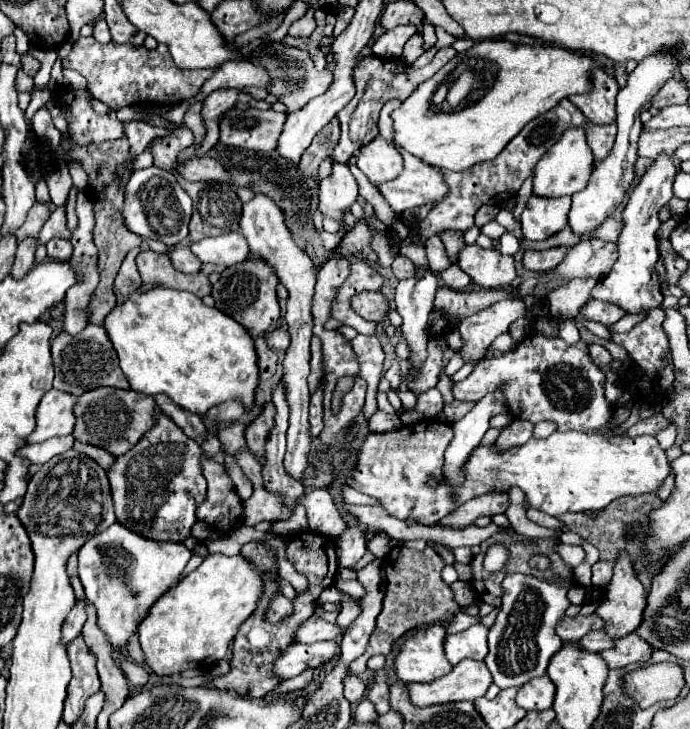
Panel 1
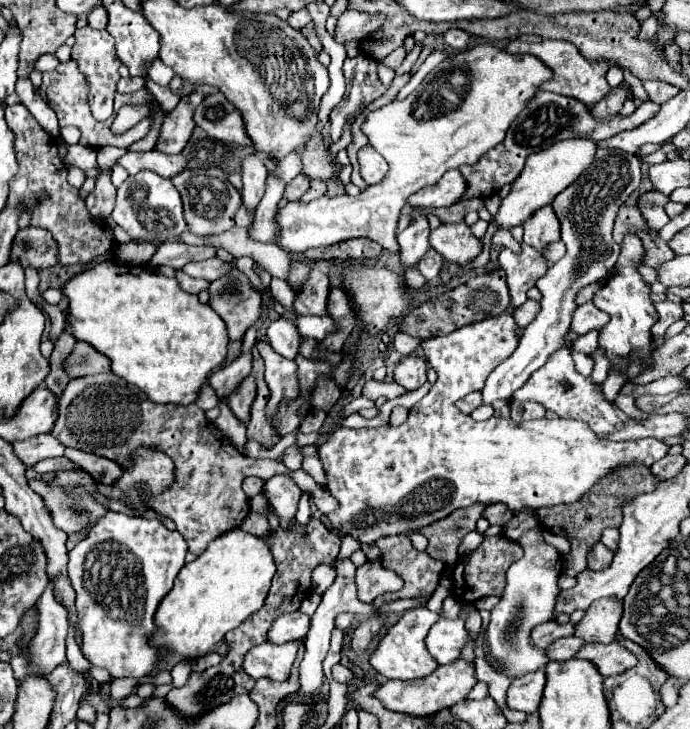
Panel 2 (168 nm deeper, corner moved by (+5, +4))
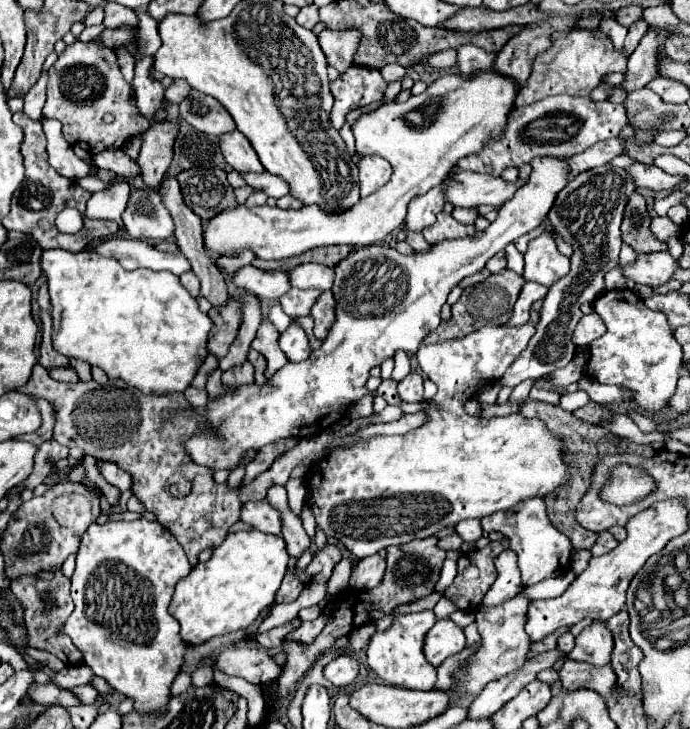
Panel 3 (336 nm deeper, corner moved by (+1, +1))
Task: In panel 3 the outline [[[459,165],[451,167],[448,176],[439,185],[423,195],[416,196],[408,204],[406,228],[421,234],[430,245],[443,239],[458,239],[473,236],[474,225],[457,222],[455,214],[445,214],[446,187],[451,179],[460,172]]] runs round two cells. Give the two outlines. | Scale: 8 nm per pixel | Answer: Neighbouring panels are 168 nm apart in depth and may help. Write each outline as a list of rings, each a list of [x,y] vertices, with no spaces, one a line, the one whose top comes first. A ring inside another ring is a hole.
[[[459,165],[451,167],[448,176],[439,185],[411,200],[405,219],[406,228],[421,234],[426,226],[435,223],[436,214],[443,211],[443,205],[446,203],[446,187],[461,170]]]
[[[438,212],[436,221],[432,226],[426,226],[421,235],[430,245],[443,239],[458,239],[473,236],[476,233],[474,225],[457,222],[455,214]]]

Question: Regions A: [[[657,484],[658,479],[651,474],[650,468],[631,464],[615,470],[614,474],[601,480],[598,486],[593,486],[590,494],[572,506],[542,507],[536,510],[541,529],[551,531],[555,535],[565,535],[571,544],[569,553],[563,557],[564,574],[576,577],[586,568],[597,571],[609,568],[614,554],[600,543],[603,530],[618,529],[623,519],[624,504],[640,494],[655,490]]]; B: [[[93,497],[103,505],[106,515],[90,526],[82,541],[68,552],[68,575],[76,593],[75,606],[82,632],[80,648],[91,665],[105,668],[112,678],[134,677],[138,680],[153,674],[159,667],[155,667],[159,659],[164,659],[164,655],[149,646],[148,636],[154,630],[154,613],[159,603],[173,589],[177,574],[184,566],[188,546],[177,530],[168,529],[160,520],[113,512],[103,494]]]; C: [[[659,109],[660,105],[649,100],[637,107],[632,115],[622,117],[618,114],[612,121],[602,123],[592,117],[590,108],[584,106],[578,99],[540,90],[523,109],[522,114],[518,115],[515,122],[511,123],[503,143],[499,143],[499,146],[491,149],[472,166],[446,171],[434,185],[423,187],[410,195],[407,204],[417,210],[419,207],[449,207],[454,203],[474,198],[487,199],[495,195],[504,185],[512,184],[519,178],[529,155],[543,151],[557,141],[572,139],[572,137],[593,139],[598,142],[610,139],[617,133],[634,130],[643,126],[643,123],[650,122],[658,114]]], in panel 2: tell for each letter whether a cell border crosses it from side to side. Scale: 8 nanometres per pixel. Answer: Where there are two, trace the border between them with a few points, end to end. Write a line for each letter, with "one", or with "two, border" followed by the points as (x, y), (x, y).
A: two, border (599, 543), (597, 542), (586, 554), (586, 567)
B: one
C: two, border (458, 169), (466, 185), (458, 199), (459, 201)

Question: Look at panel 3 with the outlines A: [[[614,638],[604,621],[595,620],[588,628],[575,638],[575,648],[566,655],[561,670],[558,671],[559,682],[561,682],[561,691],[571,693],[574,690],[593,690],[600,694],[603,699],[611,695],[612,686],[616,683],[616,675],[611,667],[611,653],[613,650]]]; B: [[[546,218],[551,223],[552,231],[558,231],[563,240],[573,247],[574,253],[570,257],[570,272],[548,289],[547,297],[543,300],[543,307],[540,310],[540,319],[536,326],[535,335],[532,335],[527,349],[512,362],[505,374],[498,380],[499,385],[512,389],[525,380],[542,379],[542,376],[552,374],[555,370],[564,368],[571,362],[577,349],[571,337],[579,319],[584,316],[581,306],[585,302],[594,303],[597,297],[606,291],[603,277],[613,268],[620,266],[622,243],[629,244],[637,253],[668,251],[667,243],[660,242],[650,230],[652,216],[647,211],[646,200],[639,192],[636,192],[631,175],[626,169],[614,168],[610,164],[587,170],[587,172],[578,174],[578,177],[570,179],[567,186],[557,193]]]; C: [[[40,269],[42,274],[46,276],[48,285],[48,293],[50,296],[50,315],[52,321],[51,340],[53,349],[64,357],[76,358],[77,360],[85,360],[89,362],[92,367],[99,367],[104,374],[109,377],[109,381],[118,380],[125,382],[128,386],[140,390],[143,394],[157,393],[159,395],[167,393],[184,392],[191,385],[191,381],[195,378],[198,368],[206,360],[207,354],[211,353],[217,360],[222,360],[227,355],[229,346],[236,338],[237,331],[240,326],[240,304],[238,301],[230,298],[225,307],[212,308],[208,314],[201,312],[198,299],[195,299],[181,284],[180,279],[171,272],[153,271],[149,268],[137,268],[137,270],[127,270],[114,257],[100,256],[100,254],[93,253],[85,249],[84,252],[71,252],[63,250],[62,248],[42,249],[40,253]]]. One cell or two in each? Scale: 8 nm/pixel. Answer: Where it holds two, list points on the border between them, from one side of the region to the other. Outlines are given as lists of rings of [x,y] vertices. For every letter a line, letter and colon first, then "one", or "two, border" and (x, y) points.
A: two, border (566, 659), (584, 661), (594, 665), (609, 664)
B: two, border (635, 191), (627, 198), (622, 211), (619, 226), (622, 242)
C: two, border (208, 314), (213, 325), (207, 334), (205, 347), (208, 352)

